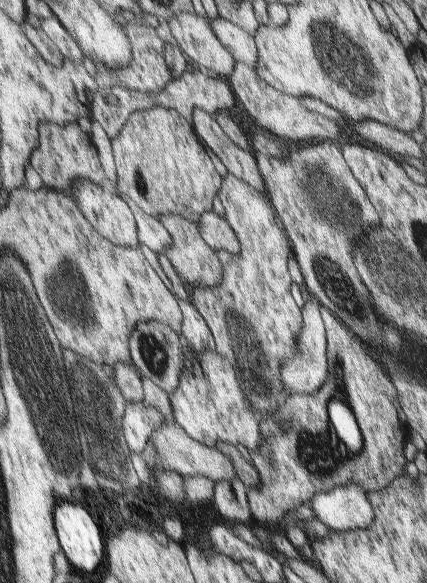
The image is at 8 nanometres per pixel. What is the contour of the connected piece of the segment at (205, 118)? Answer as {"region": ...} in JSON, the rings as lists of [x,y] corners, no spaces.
{"region":[[[197,108],[194,118],[195,131],[222,161],[228,173],[234,173],[250,183],[250,186],[269,194],[267,182],[254,153],[237,145],[208,111]]]}

